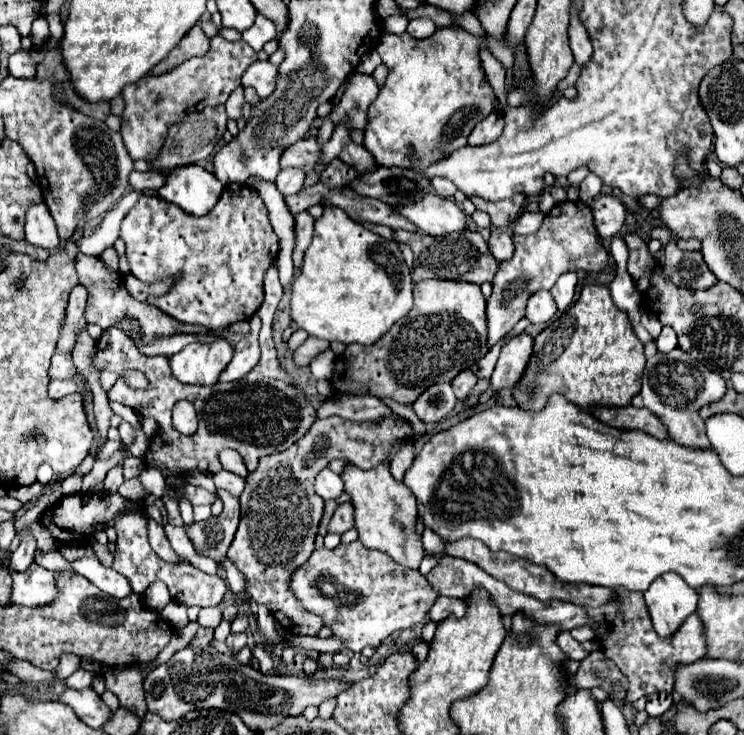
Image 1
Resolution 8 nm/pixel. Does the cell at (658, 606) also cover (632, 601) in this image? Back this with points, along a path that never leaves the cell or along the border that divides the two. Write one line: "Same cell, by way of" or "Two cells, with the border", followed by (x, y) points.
Two cells, with the border (644, 593), (653, 628), (663, 638), (671, 637), (679, 629), (679, 626), (685, 621), (687, 616), (696, 613)

